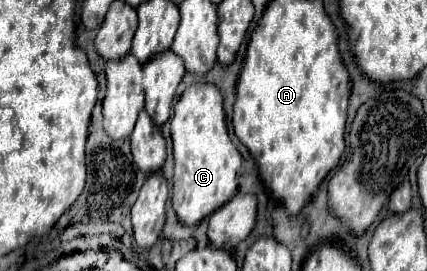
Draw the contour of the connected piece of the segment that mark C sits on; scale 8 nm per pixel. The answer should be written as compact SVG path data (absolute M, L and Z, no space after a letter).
M193 83L183 91L173 109L171 137L175 157L173 209L181 223L197 225L237 193L243 163L239 149L229 139L223 97L213 83Z

